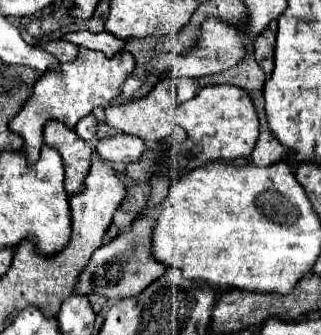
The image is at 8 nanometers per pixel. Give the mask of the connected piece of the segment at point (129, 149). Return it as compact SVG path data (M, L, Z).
M117 133L109 139L101 139L97 145L97 153L117 165L127 165L127 163L135 163L143 157L143 153L147 151L143 139L135 137L135 135L127 135L127 133Z

